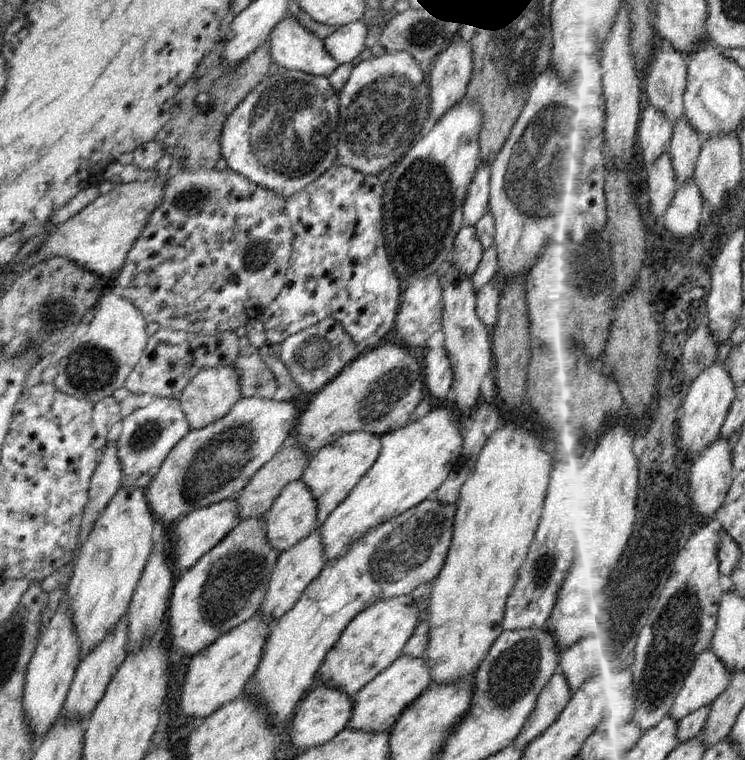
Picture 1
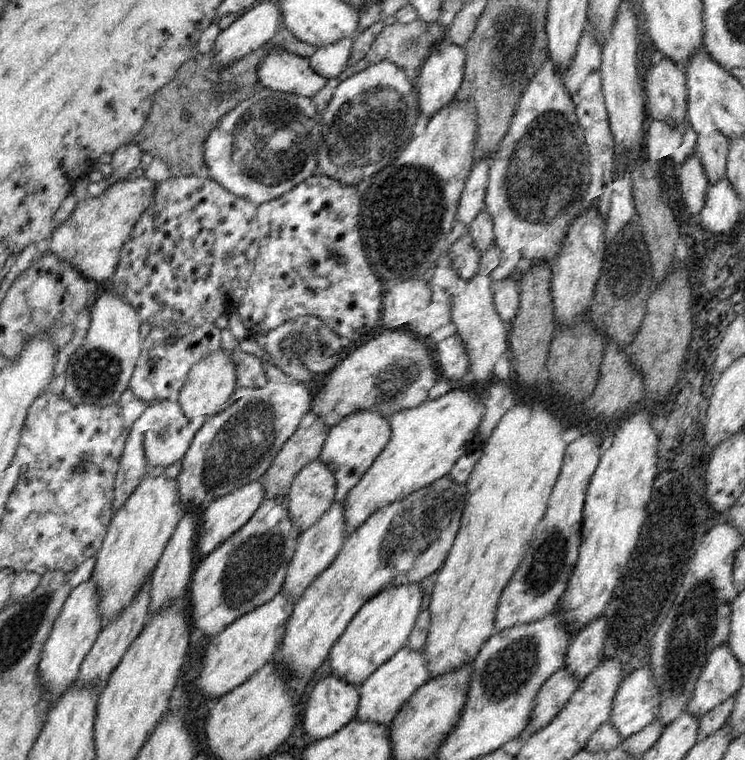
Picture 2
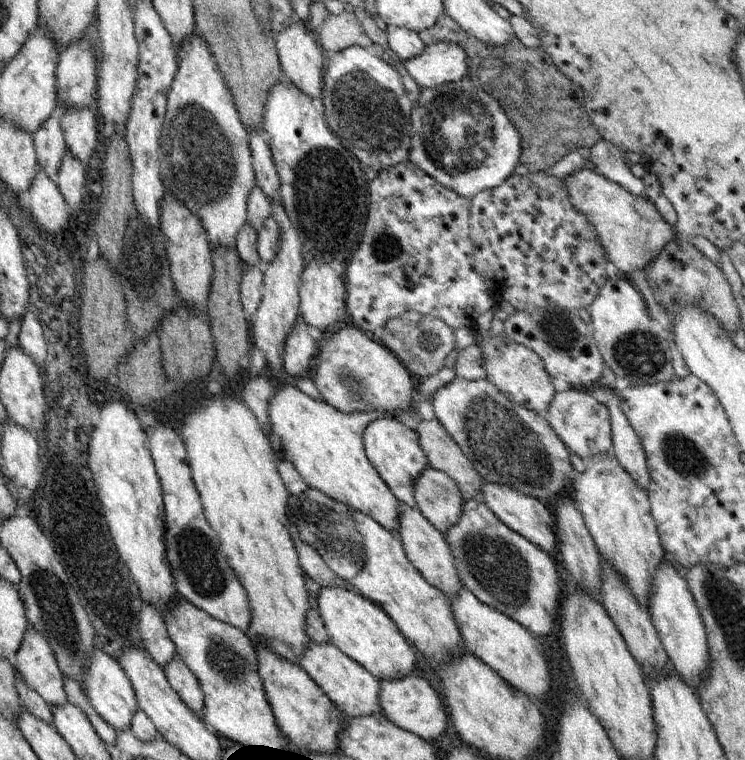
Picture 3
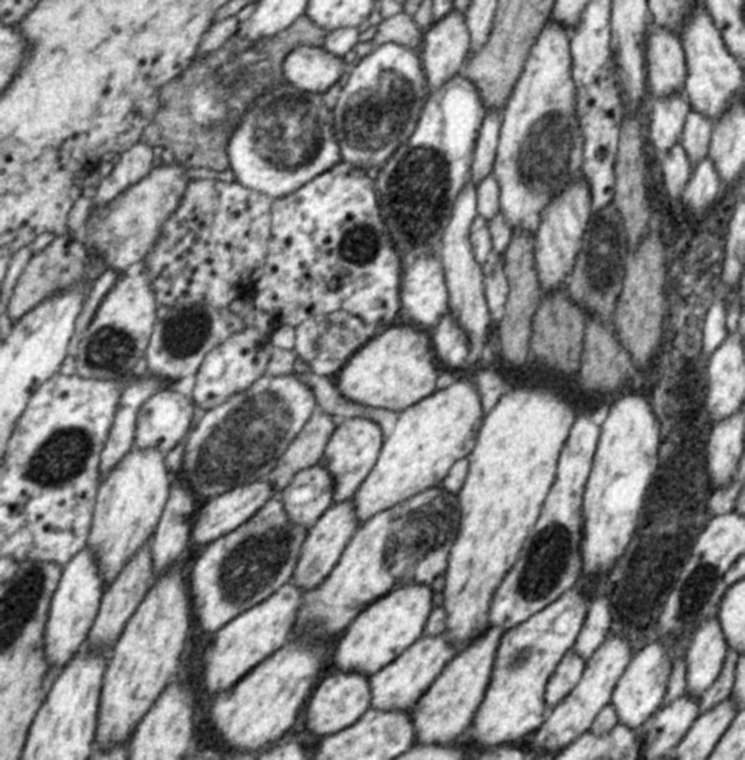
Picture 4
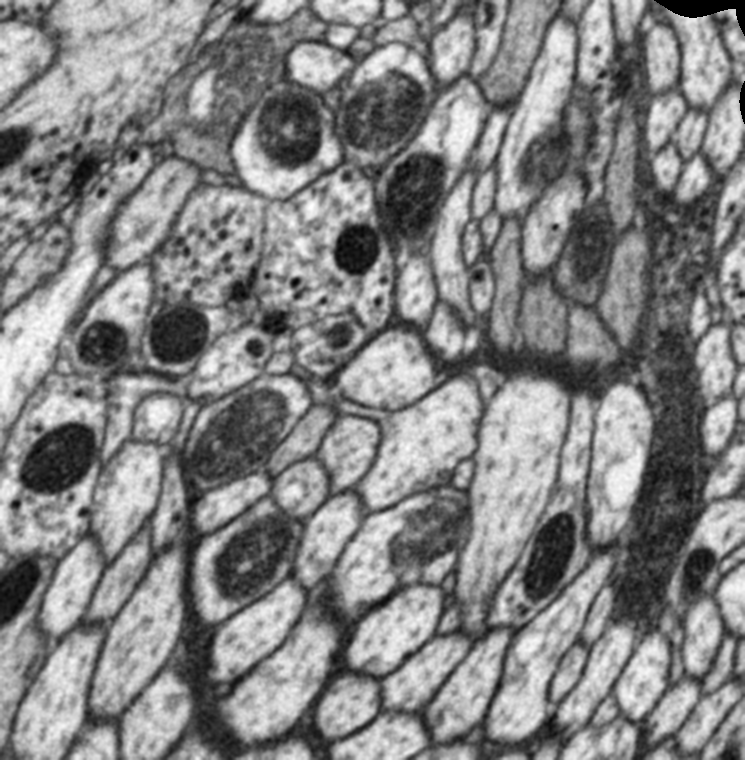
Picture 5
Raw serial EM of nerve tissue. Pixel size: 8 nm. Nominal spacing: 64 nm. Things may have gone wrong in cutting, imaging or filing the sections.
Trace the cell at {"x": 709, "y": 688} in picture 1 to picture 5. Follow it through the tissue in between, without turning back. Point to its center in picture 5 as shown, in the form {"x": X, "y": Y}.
{"x": 704, "y": 629}

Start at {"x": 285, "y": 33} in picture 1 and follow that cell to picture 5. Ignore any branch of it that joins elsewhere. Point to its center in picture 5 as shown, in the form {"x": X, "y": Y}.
{"x": 317, "y": 67}

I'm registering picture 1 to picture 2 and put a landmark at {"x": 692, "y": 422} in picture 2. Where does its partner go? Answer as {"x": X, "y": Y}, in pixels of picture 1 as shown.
{"x": 672, "y": 421}

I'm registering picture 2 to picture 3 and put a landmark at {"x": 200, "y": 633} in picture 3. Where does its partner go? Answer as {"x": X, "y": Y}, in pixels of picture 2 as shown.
{"x": 544, "y": 636}

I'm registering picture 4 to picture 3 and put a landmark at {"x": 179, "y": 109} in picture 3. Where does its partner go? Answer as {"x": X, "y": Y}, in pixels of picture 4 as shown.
{"x": 565, "y": 109}

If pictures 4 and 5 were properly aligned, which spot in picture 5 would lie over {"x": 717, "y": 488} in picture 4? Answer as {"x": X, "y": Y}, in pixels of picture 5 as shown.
{"x": 711, "y": 474}

